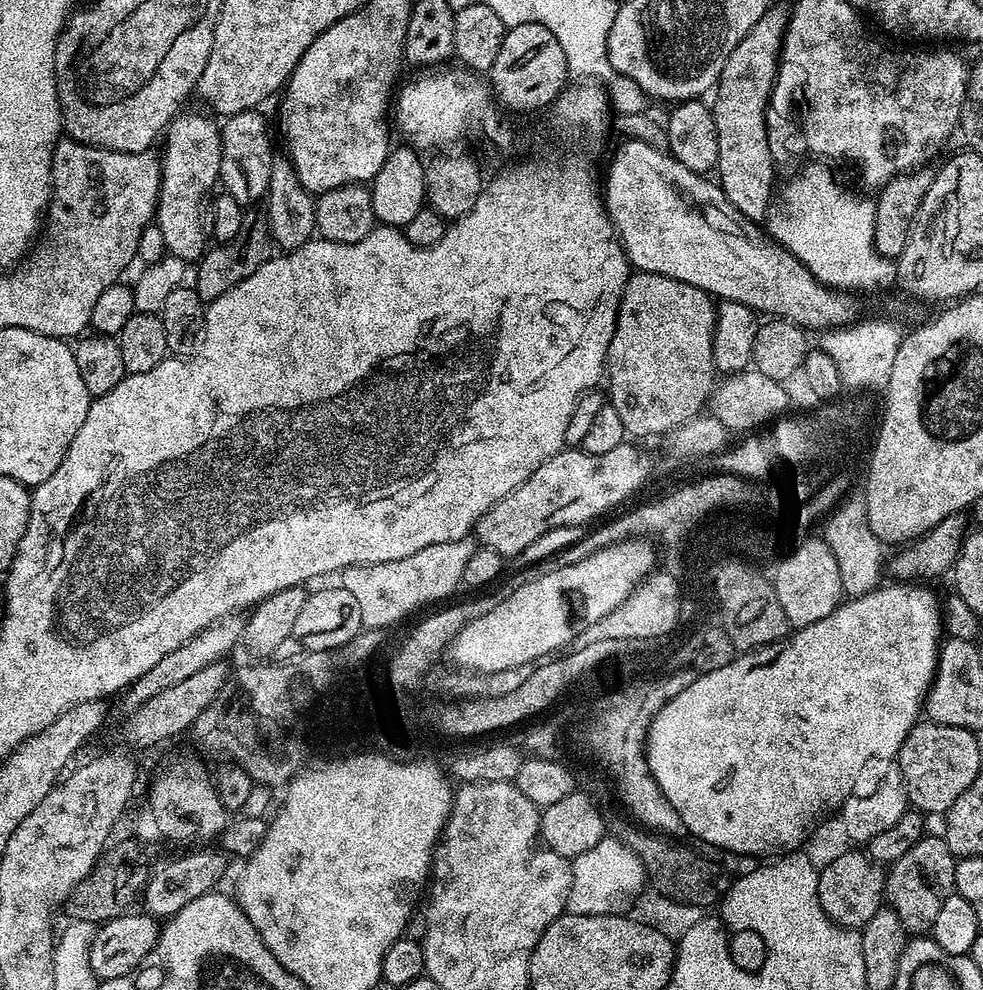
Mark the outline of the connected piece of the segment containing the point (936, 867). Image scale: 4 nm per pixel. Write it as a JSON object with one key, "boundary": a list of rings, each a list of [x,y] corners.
{"boundary":[[[925,834],[919,842],[910,846],[902,858],[895,860],[887,869],[884,881],[884,895],[887,903],[896,911],[904,931],[909,934],[928,934],[938,918],[943,897],[953,895],[956,886],[957,857],[952,855],[950,846],[943,835]]]}

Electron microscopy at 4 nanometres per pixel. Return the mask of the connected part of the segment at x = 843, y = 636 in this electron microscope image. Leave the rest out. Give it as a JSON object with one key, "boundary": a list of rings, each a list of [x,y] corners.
{"boundary":[[[892,582],[889,585],[889,588],[878,586],[873,592],[868,592],[865,596],[845,599],[833,612],[826,614],[826,618],[822,618],[822,622],[814,622],[805,628],[795,629],[791,633],[790,638],[777,643],[775,646],[760,646],[755,650],[748,650],[752,652],[746,653],[745,656],[744,653],[737,655],[736,660],[729,664],[724,664],[721,669],[710,670],[709,672],[701,671],[691,686],[686,686],[686,690],[682,690],[682,694],[678,694],[678,698],[674,698],[652,717],[646,728],[648,769],[651,770],[652,777],[658,782],[662,794],[666,794],[666,798],[670,798],[670,806],[674,806],[674,810],[678,810],[678,818],[682,818],[685,829],[689,833],[693,832],[701,845],[712,844],[713,847],[721,852],[738,856],[758,856],[761,858],[779,858],[785,854],[795,853],[820,823],[827,820],[833,814],[839,813],[840,809],[844,807],[846,798],[854,786],[854,778],[858,778],[858,770],[862,770],[862,766],[866,766],[866,762],[870,762],[874,758],[892,758],[899,753],[902,742],[906,742],[906,734],[910,734],[912,727],[921,719],[922,709],[925,707],[928,698],[928,690],[932,686],[932,679],[936,677],[936,663],[940,657],[940,645],[942,643],[942,604],[939,599],[936,601],[935,596],[928,589],[916,588],[920,586],[917,586],[915,583]]]}

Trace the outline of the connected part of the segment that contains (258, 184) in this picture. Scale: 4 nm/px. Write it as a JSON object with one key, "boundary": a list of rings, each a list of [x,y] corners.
{"boundary":[[[249,110],[234,112],[223,121],[220,128],[221,168],[219,183],[228,191],[229,201],[237,200],[243,206],[256,206],[268,194],[270,166],[274,149],[268,137],[268,124],[264,121],[263,111]]]}

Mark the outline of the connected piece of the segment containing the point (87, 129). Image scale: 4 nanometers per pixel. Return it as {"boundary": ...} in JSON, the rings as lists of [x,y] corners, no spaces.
{"boundary":[[[207,23],[185,32],[172,45],[156,79],[133,100],[124,100],[123,104],[115,104],[110,108],[84,108],[84,104],[80,104],[80,96],[72,96],[72,92],[68,92],[68,72],[62,72],[58,58],[55,62],[56,89],[59,92],[61,123],[65,133],[71,139],[97,148],[126,153],[148,152],[157,136],[159,139],[170,121],[179,114],[182,102],[190,94],[193,95],[202,70],[209,61],[214,28],[215,24]]]}

